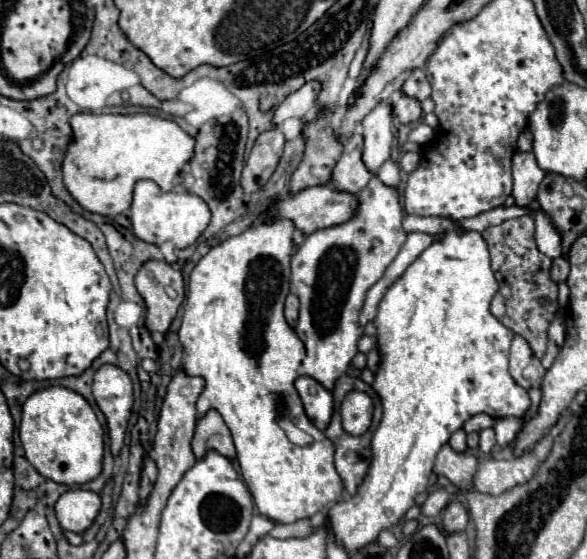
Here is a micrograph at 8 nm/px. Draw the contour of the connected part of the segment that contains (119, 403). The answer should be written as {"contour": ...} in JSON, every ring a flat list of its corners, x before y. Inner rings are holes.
{"contour":[[117,365,99,367,93,377,93,397,107,419,111,453,113,457,119,457,133,407,131,377]]}

